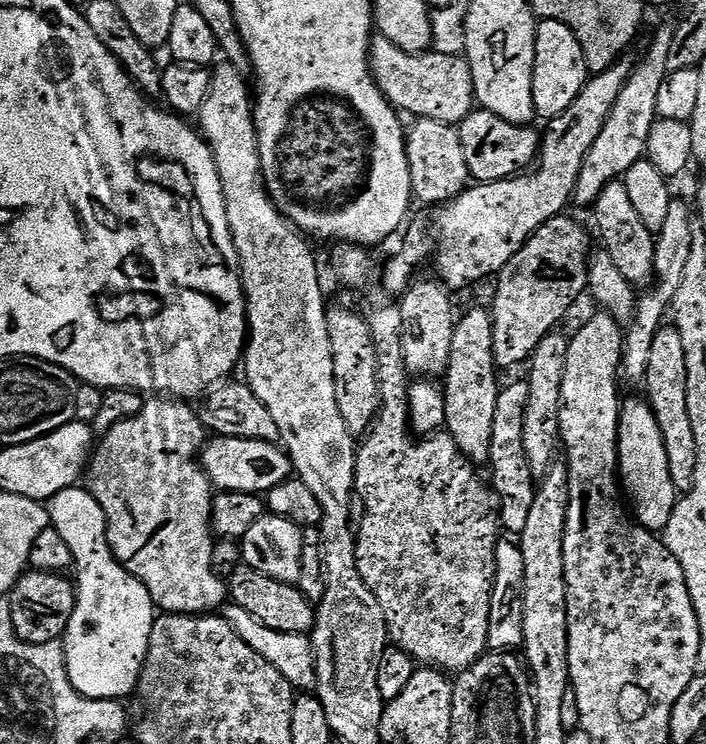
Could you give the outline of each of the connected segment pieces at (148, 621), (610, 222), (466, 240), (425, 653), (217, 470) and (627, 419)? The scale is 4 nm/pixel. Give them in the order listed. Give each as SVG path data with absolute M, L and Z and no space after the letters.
M87 487L62 489L47 501L50 526L62 534L74 561L76 605L65 630L64 665L74 690L91 700L123 701L140 683L150 630L158 615L146 586L119 564L108 546L104 515Z
M623 179L615 180L612 184L598 194L594 205L596 211L596 228L600 231L600 240L603 251L614 258L614 266L618 266L622 278L626 278L634 286L647 285L654 277L654 250L656 249L656 237L646 225L638 213L634 211L634 205L630 203Z
M621 58L606 71L595 73L584 85L578 98L574 98L572 105L562 114L551 117L547 121L548 129L543 129L542 132L538 163L527 174L509 176L506 180L473 183L451 201L448 209L452 209L441 214L440 229L436 232L437 273L435 272L435 275L449 289L468 288L471 284L486 279L487 276L495 277L543 224L550 222L550 218L561 215L567 209L564 207L572 200L572 190L578 180L584 160L594 146L594 138L598 138L598 134L602 134L602 126L606 122L614 102L618 102L618 94L622 94L622 86L628 80L633 67L633 61Z
M395 303L384 304L367 313L366 319L374 342L374 354L378 358L380 408L366 435L359 441L356 454L354 492L365 504L361 532L356 536L356 565L366 586L382 606L391 643L410 653L421 665L459 674L485 655L488 647L496 542L502 536L498 505L491 487L480 481L476 473L479 471L461 454L447 431L441 430L423 438L414 438L410 431L410 374L404 369L402 358L399 307Z
M229 436L209 439L202 449L202 467L213 489L222 492L255 492L267 494L274 486L293 475L292 461L287 451L261 440L243 440Z
M643 399L623 401L620 409L618 458L618 476L630 504L632 499L631 507L634 509L636 523L653 534L663 533L665 526L670 522L670 514L674 514L676 509L678 493L674 486L674 478L670 478L670 462L666 458L662 430L658 430L658 422L654 418L652 408Z

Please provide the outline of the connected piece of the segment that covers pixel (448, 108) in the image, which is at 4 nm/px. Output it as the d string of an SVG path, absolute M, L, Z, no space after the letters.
M376 34L368 45L368 66L388 103L401 113L409 112L412 118L459 126L474 110L474 78L463 55L447 56L435 50L407 52L394 46L390 38Z

